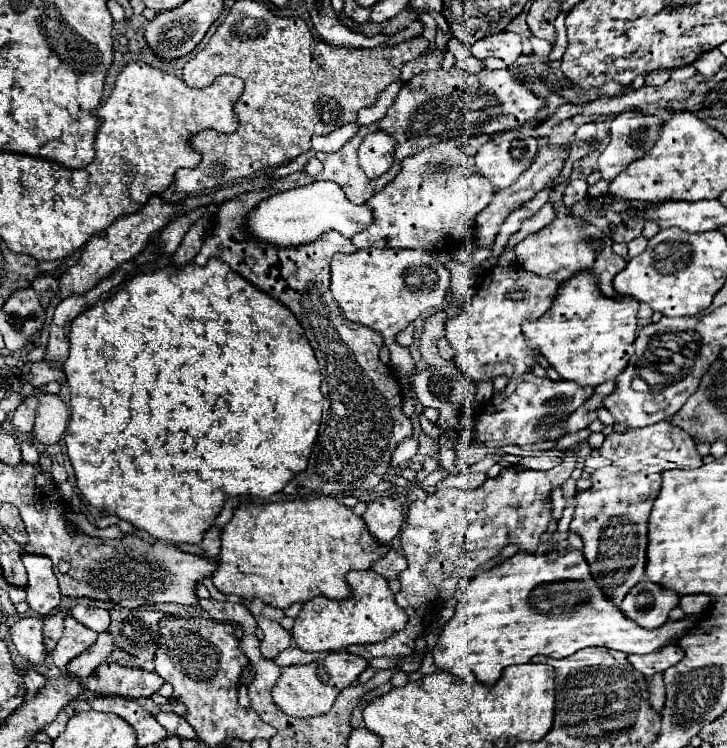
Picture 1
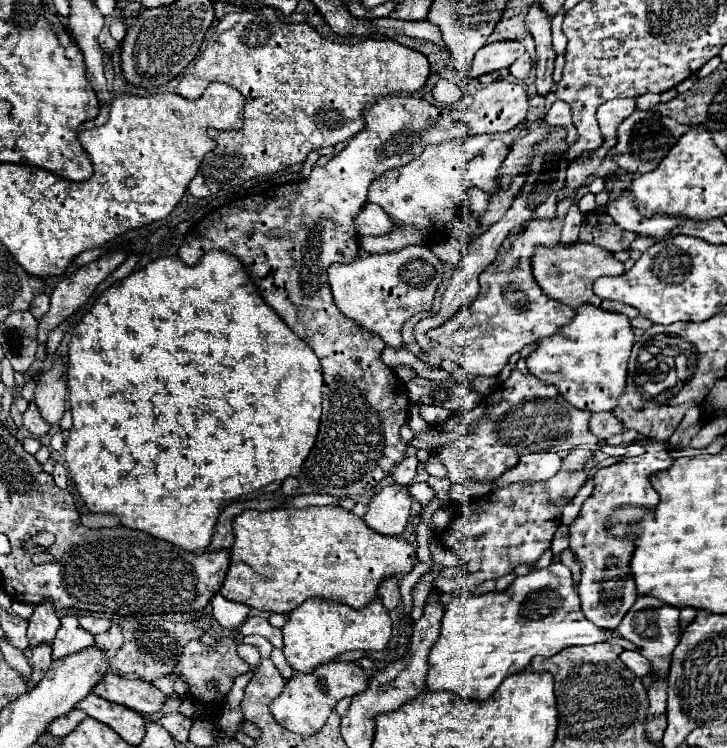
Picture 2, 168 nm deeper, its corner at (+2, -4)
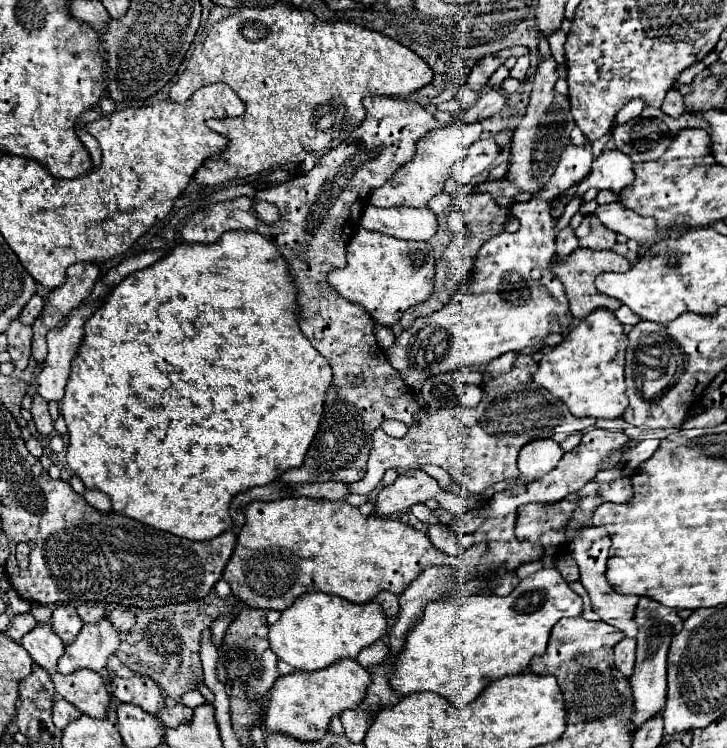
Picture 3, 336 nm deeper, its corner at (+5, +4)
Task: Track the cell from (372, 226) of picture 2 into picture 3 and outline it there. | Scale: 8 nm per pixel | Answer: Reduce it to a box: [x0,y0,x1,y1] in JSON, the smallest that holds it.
[361,205,437,241]

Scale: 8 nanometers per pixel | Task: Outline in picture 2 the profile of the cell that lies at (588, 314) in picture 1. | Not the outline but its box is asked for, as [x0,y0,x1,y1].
[526,305,634,413]

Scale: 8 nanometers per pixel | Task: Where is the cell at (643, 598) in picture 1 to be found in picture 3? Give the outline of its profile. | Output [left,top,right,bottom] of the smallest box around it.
[629,597,683,727]

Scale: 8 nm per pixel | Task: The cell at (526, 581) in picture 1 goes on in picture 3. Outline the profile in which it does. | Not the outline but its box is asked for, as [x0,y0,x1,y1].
[393,567,581,707]

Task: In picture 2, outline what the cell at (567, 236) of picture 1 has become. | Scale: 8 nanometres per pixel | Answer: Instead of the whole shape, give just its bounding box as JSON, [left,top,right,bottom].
[532,243,638,317]

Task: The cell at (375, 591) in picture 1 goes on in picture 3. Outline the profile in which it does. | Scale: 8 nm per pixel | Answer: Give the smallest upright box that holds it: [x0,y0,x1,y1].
[269,593,387,671]

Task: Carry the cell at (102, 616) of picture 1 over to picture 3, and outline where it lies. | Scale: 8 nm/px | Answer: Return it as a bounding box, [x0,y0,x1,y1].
[77,605,107,623]

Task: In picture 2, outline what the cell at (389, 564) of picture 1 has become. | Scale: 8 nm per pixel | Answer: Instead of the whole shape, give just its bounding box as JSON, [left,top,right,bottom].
[378,577,400,611]

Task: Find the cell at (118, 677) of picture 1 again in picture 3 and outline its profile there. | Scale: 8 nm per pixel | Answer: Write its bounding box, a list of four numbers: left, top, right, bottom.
[109,675,165,713]

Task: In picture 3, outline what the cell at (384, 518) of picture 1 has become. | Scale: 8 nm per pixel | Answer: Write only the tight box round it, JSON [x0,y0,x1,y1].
[373,469,457,517]

